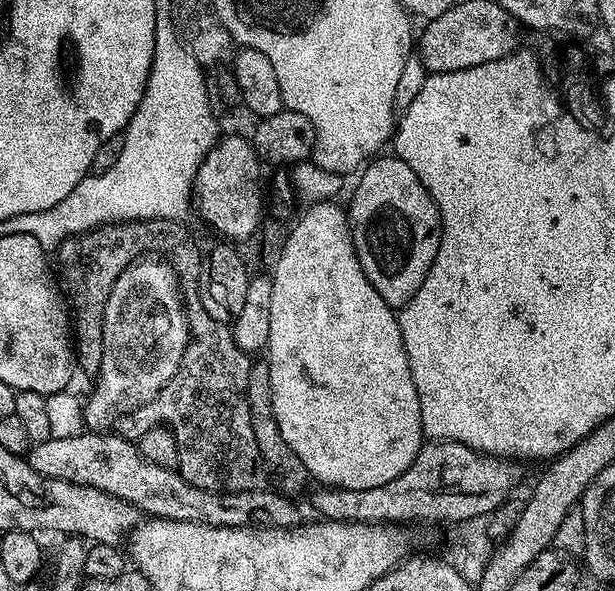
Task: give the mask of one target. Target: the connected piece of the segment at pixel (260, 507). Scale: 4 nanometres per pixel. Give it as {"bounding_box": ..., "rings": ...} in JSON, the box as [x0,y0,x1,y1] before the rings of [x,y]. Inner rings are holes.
{"bounding_box":[28,433,294,527],"rings":[[[83,433],[72,437],[51,437],[42,442],[35,442],[28,452],[28,462],[32,469],[46,479],[63,479],[76,485],[95,487],[104,493],[132,503],[139,512],[150,517],[162,519],[184,519],[193,523],[211,523],[217,527],[240,527],[249,524],[257,515],[263,515],[266,521],[286,521],[294,515],[290,508],[291,500],[277,490],[262,491],[209,491],[192,485],[172,467],[161,467],[148,461],[139,450],[139,444],[133,439],[126,439],[119,433]]]}

